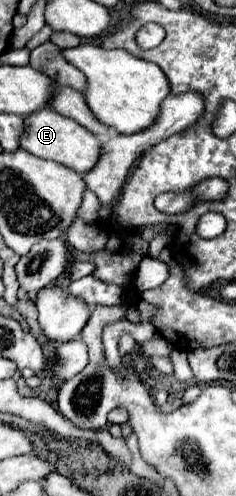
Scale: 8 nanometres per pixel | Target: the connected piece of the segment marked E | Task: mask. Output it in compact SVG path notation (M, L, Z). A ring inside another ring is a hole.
M43 108L35 114L29 114L23 120L25 120L25 128L23 128L23 138L19 142L23 150L27 150L33 156L39 156L43 160L59 162L59 164L63 164L79 174L83 174L95 166L99 152L101 152L101 142L97 140L97 136L93 132L79 126L75 120L65 118L49 108Z

